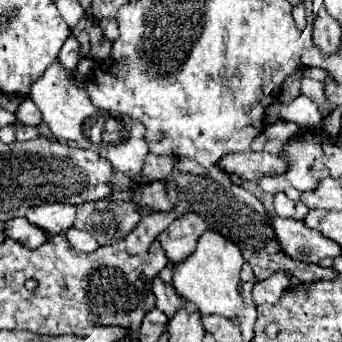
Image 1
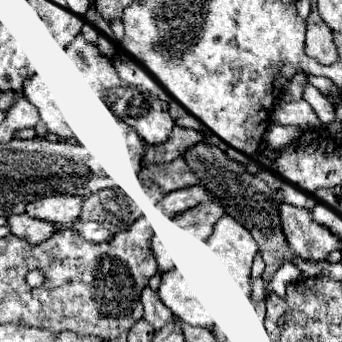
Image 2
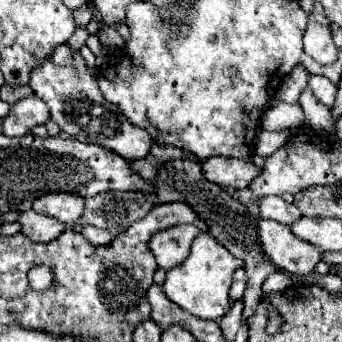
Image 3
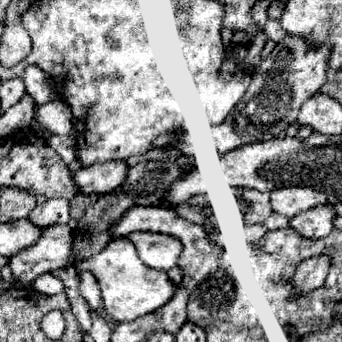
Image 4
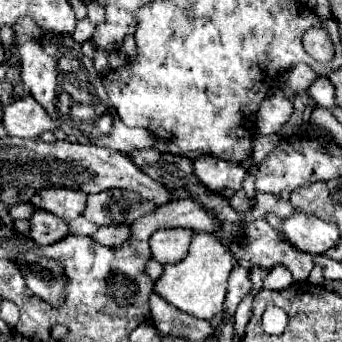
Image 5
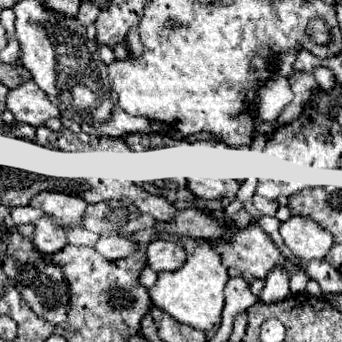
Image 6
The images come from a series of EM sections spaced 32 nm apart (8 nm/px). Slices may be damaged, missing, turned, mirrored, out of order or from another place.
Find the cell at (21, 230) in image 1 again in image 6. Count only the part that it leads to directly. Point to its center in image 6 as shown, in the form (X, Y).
(48, 237)

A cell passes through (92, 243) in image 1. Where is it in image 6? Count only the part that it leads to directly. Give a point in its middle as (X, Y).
(110, 247)

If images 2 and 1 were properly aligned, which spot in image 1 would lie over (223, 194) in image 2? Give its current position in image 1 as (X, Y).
(206, 207)

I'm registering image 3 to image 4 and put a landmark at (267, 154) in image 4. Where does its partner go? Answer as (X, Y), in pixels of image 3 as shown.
(83, 156)

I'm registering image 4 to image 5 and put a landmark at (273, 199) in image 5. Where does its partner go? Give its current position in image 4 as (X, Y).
(53, 203)

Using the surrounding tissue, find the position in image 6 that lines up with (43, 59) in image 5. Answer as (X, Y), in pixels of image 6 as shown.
(46, 45)

